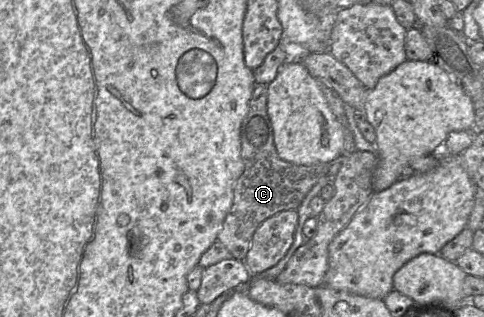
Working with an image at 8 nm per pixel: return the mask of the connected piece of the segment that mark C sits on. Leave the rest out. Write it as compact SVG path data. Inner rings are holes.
M256 84L249 102L248 113L240 126L241 158L244 164L243 173L234 186L233 204L229 210L217 240L230 252L232 258L244 260L250 248L252 237L257 227L267 218L284 210L297 209L310 189L322 178L327 176L329 163L297 165L281 159L274 144L272 123L267 112L268 86Z

